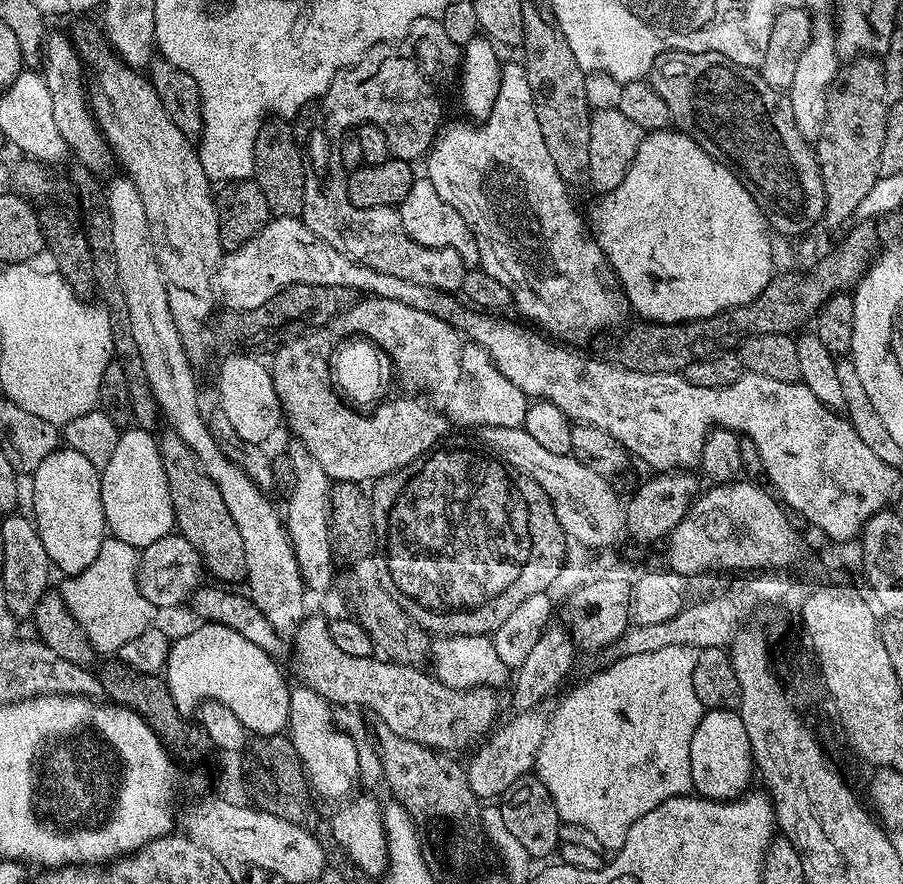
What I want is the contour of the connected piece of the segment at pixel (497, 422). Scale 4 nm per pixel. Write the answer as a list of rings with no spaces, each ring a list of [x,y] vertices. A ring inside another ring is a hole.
[[[468,342],[460,349],[460,377],[446,401],[446,415],[453,425],[461,424],[464,428],[479,430],[482,428],[518,428],[523,425],[526,410],[530,403],[502,370],[488,356],[485,348]]]

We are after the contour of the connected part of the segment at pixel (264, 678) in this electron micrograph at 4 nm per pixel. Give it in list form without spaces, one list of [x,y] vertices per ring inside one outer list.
[[[207,622],[199,625],[193,632],[180,636],[171,641],[168,649],[168,662],[162,669],[162,676],[167,681],[170,694],[176,703],[177,710],[181,714],[187,712],[195,713],[201,707],[206,697],[213,701],[225,704],[237,715],[249,733],[268,732],[272,724],[280,726],[288,723],[288,698],[290,695],[290,684],[284,681],[278,665],[272,661],[272,656],[265,645],[250,642],[242,634],[230,630],[221,624],[210,624]]]

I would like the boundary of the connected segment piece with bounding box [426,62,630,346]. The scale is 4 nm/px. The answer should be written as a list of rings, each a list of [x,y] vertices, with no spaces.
[[[505,63],[501,67],[497,97],[488,117],[482,122],[464,123],[468,124],[445,127],[437,135],[426,156],[426,179],[438,190],[442,202],[450,202],[462,214],[478,246],[482,271],[490,278],[498,278],[510,290],[515,311],[520,311],[525,321],[533,320],[537,329],[557,341],[580,346],[576,344],[586,343],[607,328],[618,327],[630,311],[628,299],[620,290],[612,265],[590,236],[585,219],[576,213],[568,198],[569,185],[558,174],[550,150],[546,150],[523,63]]]

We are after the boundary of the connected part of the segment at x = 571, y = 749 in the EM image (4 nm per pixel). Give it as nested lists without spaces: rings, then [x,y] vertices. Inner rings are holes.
[[[666,646],[664,650],[657,650],[653,653],[634,654],[633,656],[621,656],[613,659],[613,664],[609,668],[604,668],[601,672],[596,672],[589,678],[585,684],[580,684],[568,697],[564,696],[557,707],[557,712],[554,714],[552,720],[549,722],[548,729],[545,732],[545,738],[541,743],[541,748],[537,752],[537,758],[534,767],[534,775],[542,782],[542,786],[546,786],[546,790],[550,790],[550,798],[554,798],[554,806],[558,810],[561,821],[566,823],[573,823],[582,826],[583,829],[590,830],[594,837],[598,838],[601,849],[615,850],[620,848],[626,842],[626,834],[630,830],[630,826],[634,826],[634,822],[638,822],[638,818],[642,818],[646,814],[650,814],[650,810],[654,810],[654,806],[658,806],[662,802],[666,802],[675,796],[686,796],[693,791],[693,786],[690,776],[690,742],[694,737],[694,732],[698,728],[699,720],[703,718],[706,709],[702,706],[702,702],[698,702],[698,694],[694,694],[694,666],[696,665],[697,651],[690,646]]]

